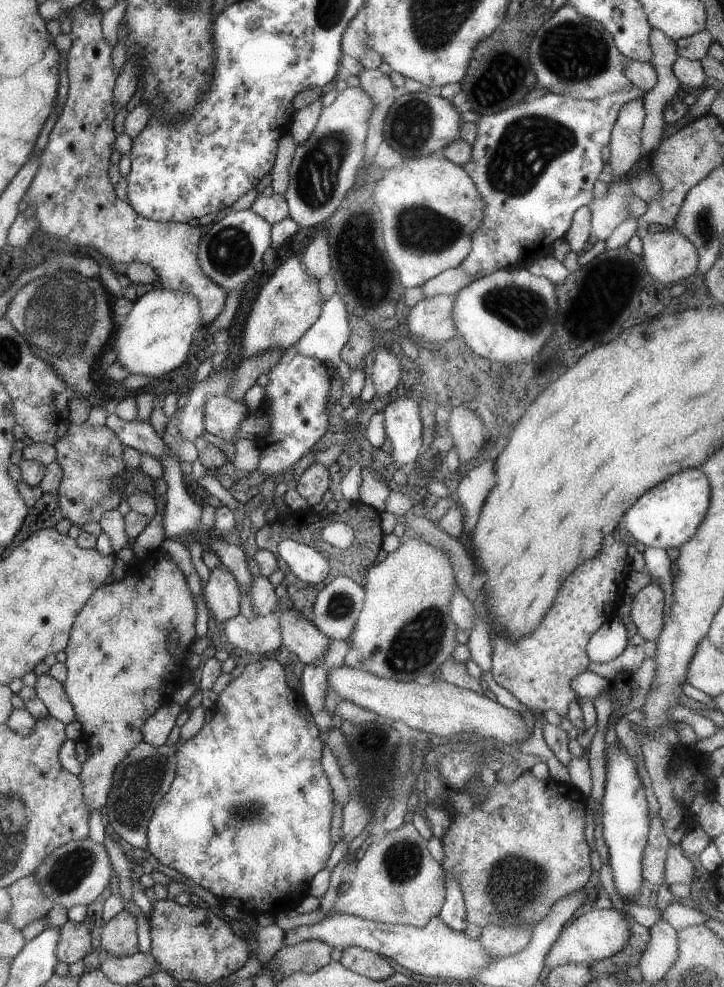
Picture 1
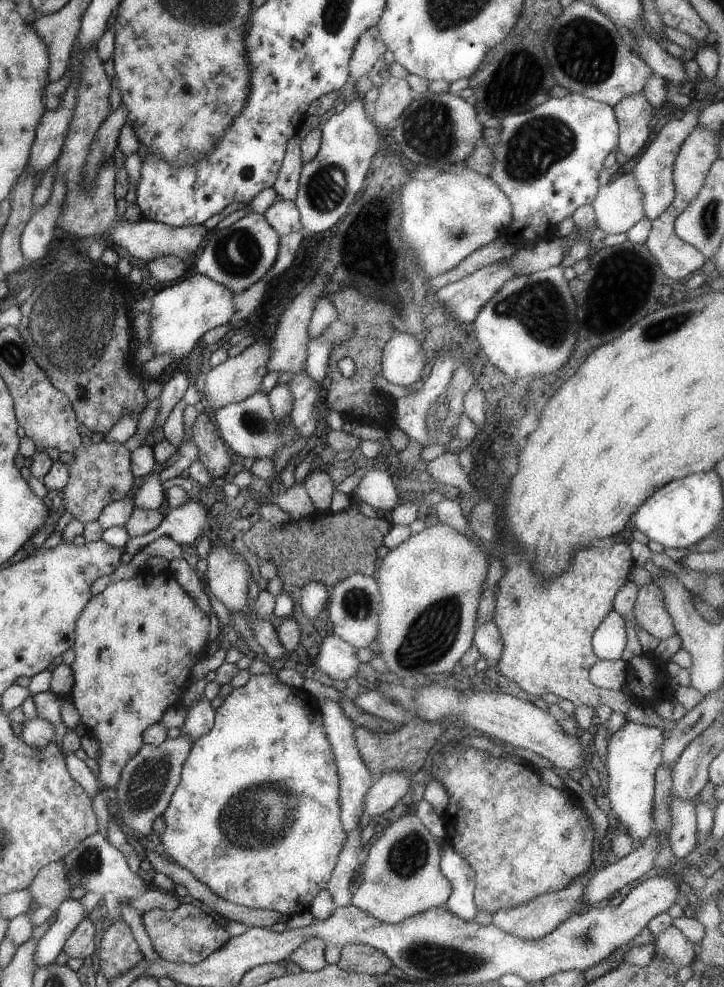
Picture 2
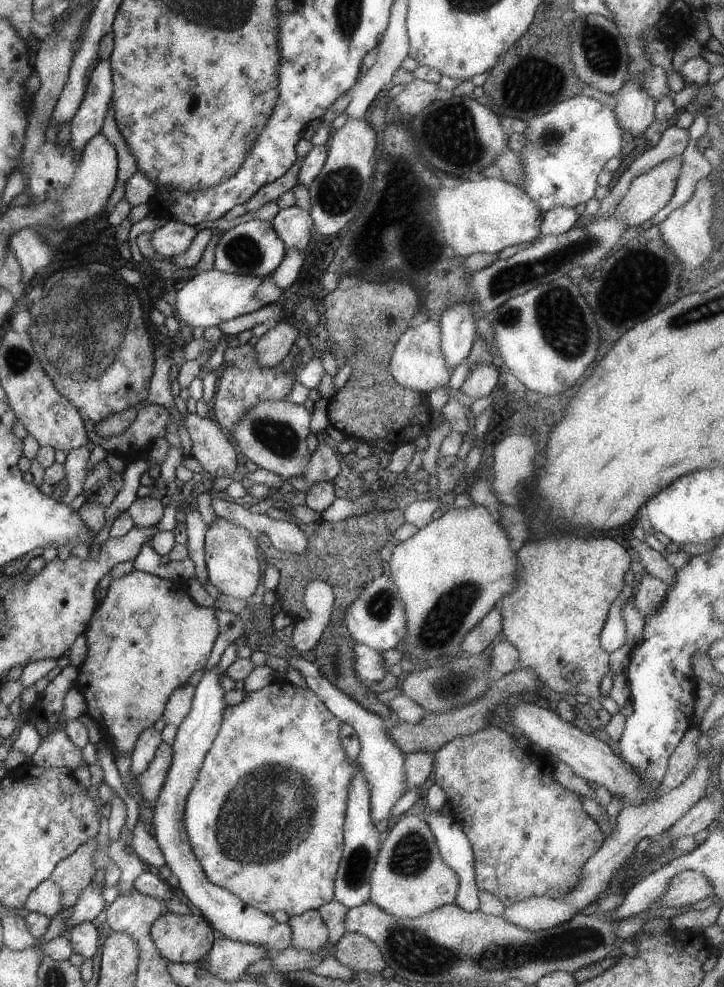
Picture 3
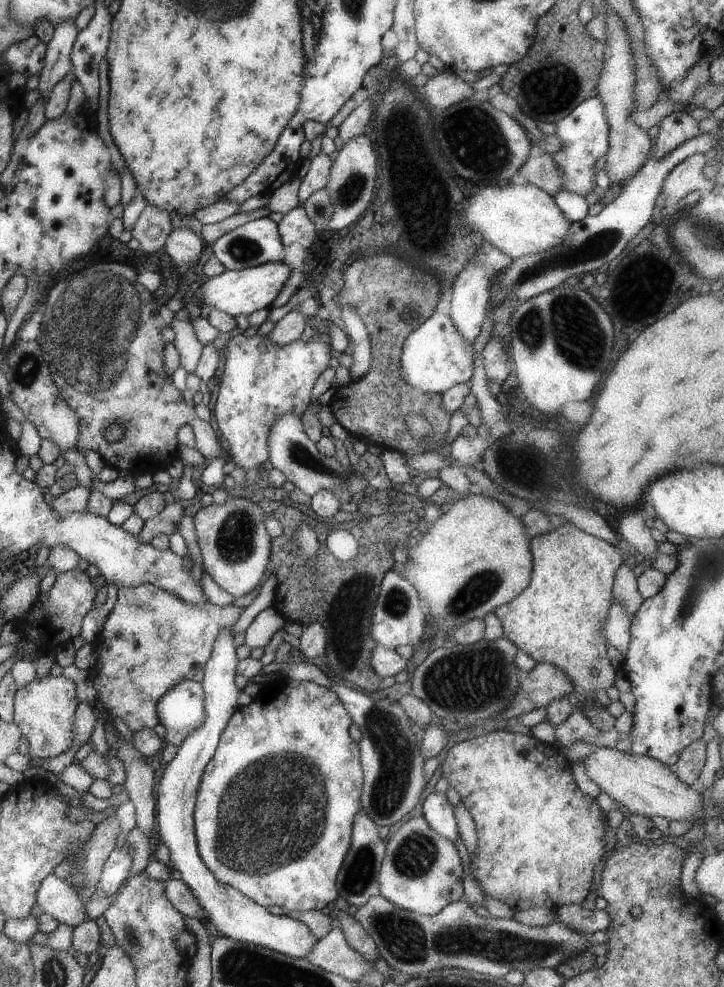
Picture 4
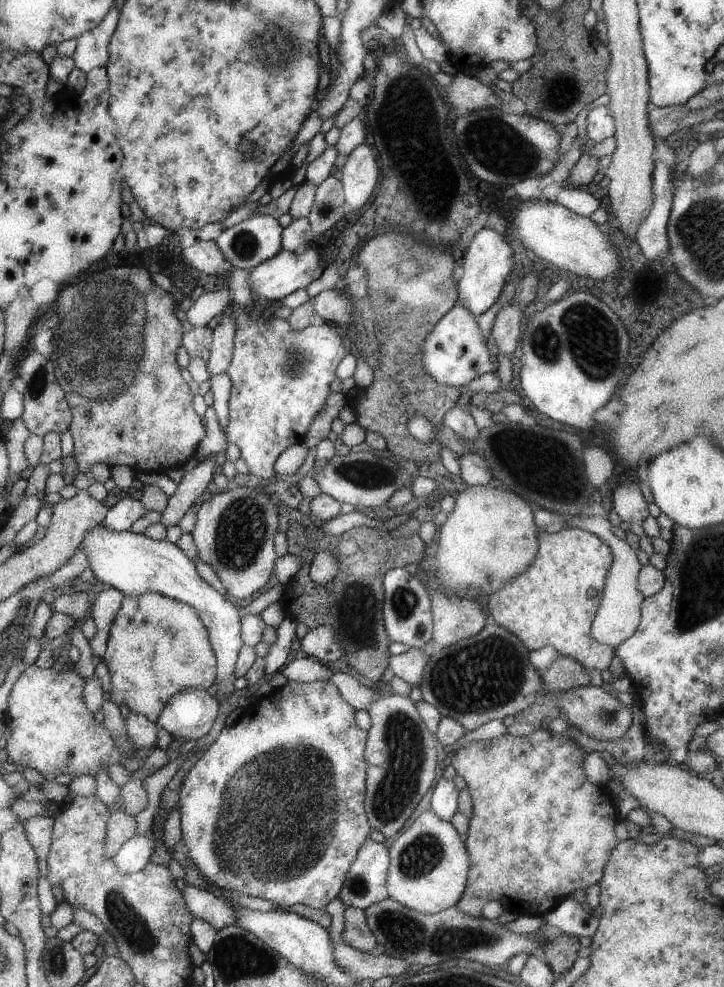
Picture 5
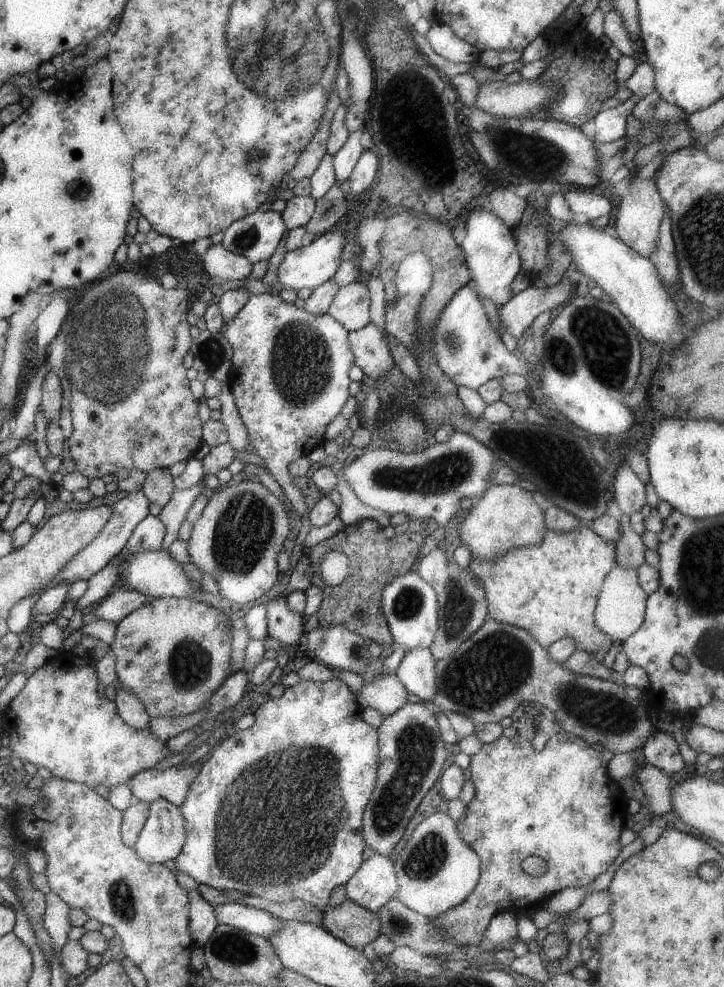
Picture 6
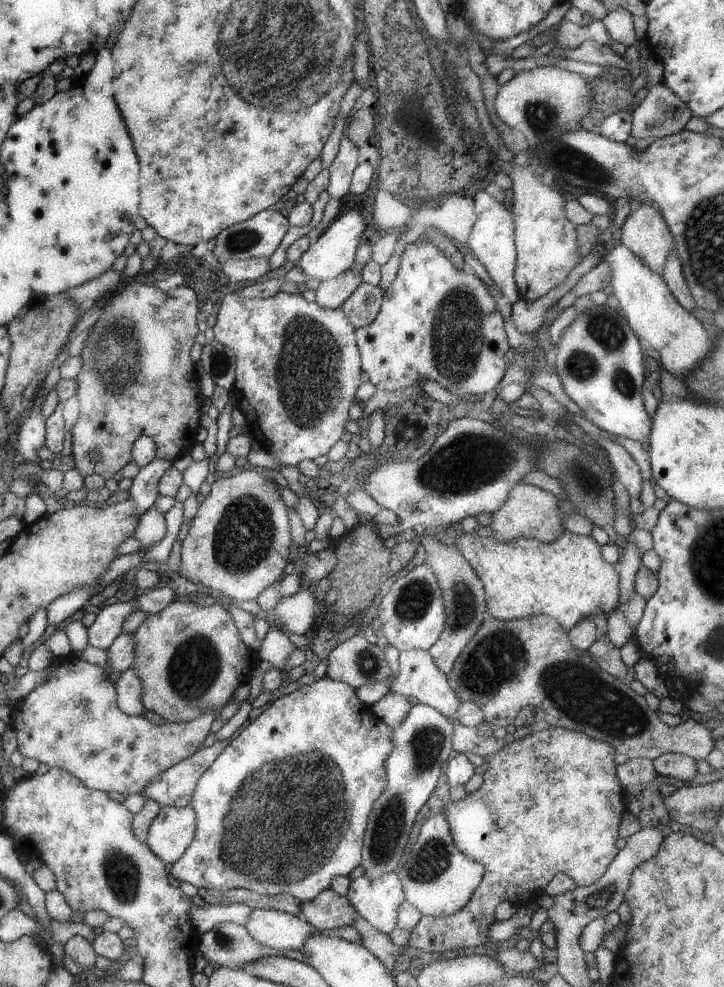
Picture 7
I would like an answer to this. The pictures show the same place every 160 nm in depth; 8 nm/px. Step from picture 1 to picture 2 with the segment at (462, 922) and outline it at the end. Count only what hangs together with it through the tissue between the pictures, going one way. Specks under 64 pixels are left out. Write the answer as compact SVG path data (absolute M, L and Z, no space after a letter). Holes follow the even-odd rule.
M444 839L441 844L440 871L451 885L449 898L444 902L443 907L461 920L471 920L477 911L473 900L476 885L474 872L469 863L455 852L447 840Z

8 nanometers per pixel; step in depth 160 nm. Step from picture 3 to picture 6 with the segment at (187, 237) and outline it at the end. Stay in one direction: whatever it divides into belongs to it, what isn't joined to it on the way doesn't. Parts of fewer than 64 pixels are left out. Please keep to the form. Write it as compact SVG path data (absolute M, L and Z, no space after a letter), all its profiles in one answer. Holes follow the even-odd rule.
M221 243L209 245L200 259L205 272L216 281L247 280L251 272L252 262L225 250Z

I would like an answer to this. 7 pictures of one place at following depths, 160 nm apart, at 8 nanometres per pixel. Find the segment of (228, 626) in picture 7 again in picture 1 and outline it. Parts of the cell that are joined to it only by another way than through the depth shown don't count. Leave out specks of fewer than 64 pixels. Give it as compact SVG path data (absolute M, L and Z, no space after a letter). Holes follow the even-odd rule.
M157 548L155 551L149 552L143 559L135 562L135 565L127 569L124 577L120 580L109 582L109 584L102 583L92 594L89 596L86 604L77 612L74 617L73 625L71 626L68 644L64 649L66 655L66 660L64 666L66 667L66 678L63 680L63 691L65 692L69 702L75 712L75 719L81 726L88 729L87 735L87 749L89 749L89 758L80 764L81 771L77 776L81 784L81 800L85 804L85 810L87 814L93 814L93 812L100 811L104 808L107 800L108 789L111 788L111 774L115 770L115 766L127 756L127 752L142 741L141 728L143 727L143 722L161 706L161 704L166 703L170 700L171 695L178 688L179 685L183 684L181 669L186 663L190 664L192 657L188 655L187 659L183 658L176 660L169 653L167 647L167 635L169 632L177 633L177 645L179 648L188 650L190 645L193 643L195 637L195 624L196 621L196 608L194 605L193 597L191 592L187 588L185 583L185 575L179 570L179 567Z

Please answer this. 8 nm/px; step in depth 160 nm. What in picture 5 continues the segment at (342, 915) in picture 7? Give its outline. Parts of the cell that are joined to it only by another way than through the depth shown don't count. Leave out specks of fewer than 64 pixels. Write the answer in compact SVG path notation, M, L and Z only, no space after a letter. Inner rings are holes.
M346 907L342 919L344 924L340 934L342 946L351 947L364 953L371 953L371 949L377 942L367 926L364 910Z

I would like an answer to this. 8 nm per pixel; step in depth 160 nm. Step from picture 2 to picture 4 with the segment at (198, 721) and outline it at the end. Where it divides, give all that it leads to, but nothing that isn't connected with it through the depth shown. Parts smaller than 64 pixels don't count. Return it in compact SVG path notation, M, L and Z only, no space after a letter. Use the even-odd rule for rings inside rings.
M229 627L219 629L215 635L212 649L204 664L204 673L200 680L204 694L204 721L199 728L190 732L184 742L177 746L178 751L167 763L167 767L159 780L157 788L157 804L155 805L155 831L169 848L169 868L177 870L180 879L186 884L190 893L203 908L210 927L233 940L254 944L269 950L296 958L305 959L313 945L319 940L300 920L285 915L272 915L256 902L248 899L235 888L220 883L203 864L196 847L194 820L192 817L197 787L205 764L213 756L221 731L235 712L237 696L242 689L236 687L234 678L237 674L236 644L234 634Z

